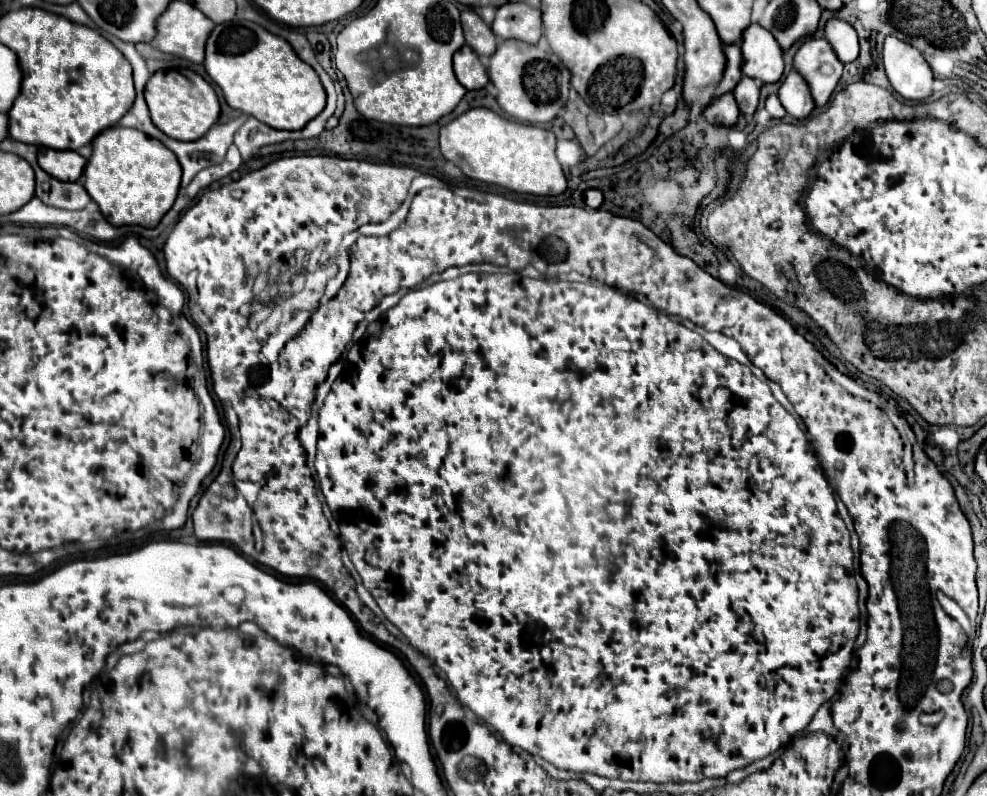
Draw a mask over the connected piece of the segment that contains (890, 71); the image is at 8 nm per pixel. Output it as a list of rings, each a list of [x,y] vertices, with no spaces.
[[[886,37],[882,55],[886,75],[904,99],[924,101],[932,95],[932,69],[916,47],[898,37]]]

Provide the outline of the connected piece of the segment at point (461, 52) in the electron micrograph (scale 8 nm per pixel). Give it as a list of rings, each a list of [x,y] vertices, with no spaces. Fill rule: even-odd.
[[[464,45],[462,49],[458,49],[454,53],[454,73],[456,73],[456,79],[460,81],[460,85],[466,87],[468,91],[482,89],[488,83],[488,73],[486,73],[484,65],[480,63],[476,53],[472,53],[472,49],[468,45]]]

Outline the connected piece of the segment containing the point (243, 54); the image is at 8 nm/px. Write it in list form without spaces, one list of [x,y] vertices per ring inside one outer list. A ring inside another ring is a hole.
[[[228,21],[212,29],[204,67],[222,89],[224,101],[274,129],[302,129],[326,105],[326,93],[316,71],[304,63],[290,43],[252,21]]]

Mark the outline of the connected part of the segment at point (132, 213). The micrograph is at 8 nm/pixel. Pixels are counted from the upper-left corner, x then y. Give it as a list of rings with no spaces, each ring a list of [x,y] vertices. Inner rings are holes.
[[[110,127],[92,141],[92,157],[84,169],[84,187],[112,225],[156,227],[174,205],[182,169],[176,157],[160,141],[138,129]]]

